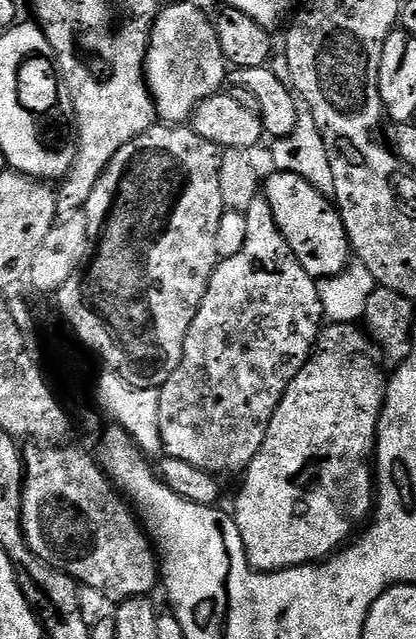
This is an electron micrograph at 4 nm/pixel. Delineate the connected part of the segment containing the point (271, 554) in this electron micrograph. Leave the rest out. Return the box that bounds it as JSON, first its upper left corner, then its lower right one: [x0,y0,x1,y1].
[231,322,387,572]

